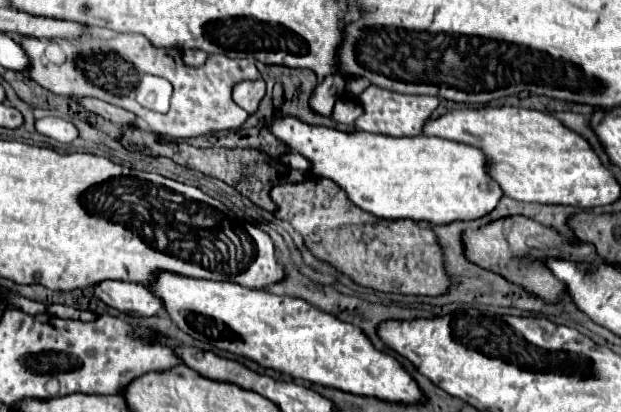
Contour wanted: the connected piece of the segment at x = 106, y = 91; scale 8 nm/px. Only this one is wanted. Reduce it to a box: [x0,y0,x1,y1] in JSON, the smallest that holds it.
[19,33,259,137]

